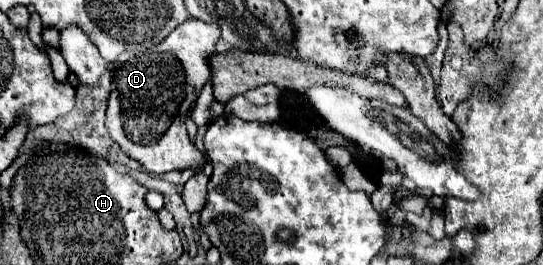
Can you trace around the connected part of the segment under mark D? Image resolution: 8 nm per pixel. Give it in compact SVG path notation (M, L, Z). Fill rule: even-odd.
M189 17L157 47L141 53L125 51L113 63L113 91L107 107L107 129L115 143L149 173L201 169L207 155L201 153L187 137L185 117L197 101L201 87L211 79L209 55L215 55L221 27Z

